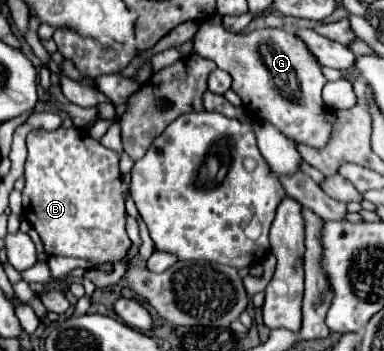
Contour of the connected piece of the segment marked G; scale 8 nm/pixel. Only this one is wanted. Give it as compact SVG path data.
M211 16L199 24L193 38L193 50L231 74L233 90L251 118L271 122L295 142L315 148L323 148L327 144L331 124L323 118L321 98L321 90L327 80L321 74L317 60L297 36L277 28L259 28L247 36L239 36L223 28L221 16Z

